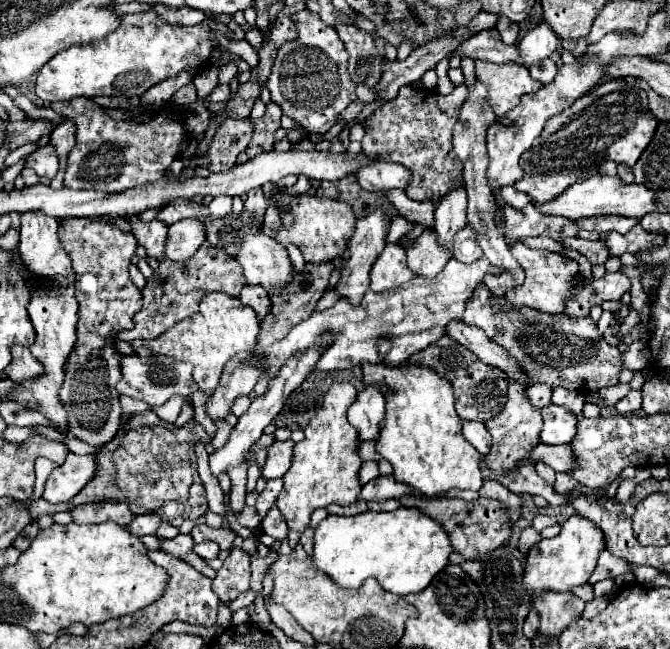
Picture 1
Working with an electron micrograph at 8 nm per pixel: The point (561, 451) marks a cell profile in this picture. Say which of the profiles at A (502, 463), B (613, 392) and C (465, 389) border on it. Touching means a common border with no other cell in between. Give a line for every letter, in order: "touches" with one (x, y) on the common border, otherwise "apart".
A: touches (531, 450)
B: apart
C: apart

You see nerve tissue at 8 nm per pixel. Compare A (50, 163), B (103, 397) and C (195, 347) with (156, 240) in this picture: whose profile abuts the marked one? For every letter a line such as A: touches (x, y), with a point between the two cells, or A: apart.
A: apart
B: touches (134, 237)
C: apart

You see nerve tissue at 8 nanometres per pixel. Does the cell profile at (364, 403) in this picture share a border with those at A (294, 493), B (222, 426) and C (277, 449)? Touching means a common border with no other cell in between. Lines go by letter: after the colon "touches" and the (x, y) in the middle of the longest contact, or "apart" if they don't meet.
A: touches (348, 419)
B: apart
C: apart

